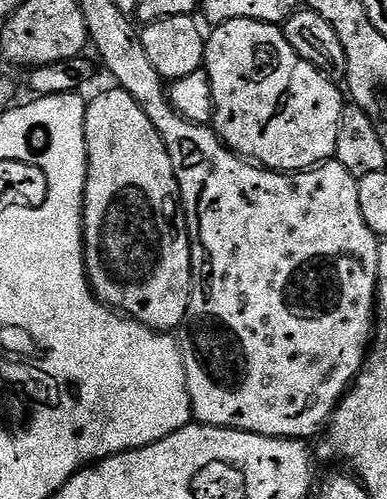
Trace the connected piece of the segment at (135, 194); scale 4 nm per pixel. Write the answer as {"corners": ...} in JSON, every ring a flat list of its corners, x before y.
{"corners":[[111,87,105,93,97,95,93,101,87,102,84,110,84,134,88,144,88,182,84,188,84,266,88,272,88,284,98,300,104,302,109,309,115,309,148,329,157,331,176,331,183,326,184,316,192,294,192,240,188,237,188,222,184,220,178,179,174,175,174,163,170,163,170,155,160,138,160,132,146,119,146,111,130,99,130,95,119,87]]}

